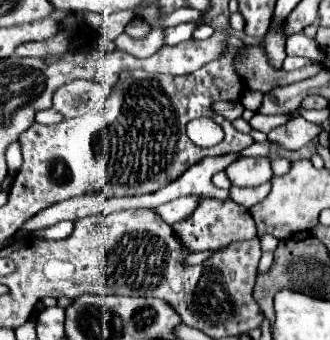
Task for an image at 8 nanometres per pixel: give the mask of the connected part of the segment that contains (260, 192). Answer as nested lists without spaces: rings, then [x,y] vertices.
[[[264,183],[256,189],[238,189],[238,187],[230,187],[230,195],[232,201],[244,205],[244,207],[254,207],[256,203],[260,203],[266,195],[270,193],[270,183]]]

